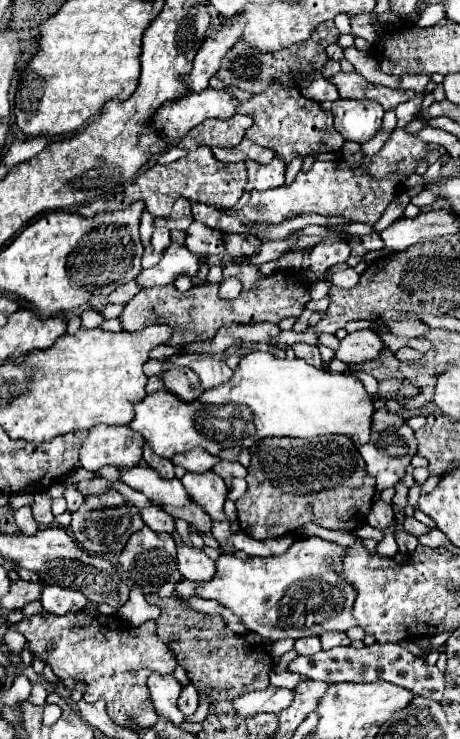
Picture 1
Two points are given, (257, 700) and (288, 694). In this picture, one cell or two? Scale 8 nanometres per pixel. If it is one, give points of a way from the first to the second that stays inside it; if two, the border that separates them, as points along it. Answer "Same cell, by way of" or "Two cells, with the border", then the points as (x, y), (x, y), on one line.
Same cell, by way of (275, 707)

